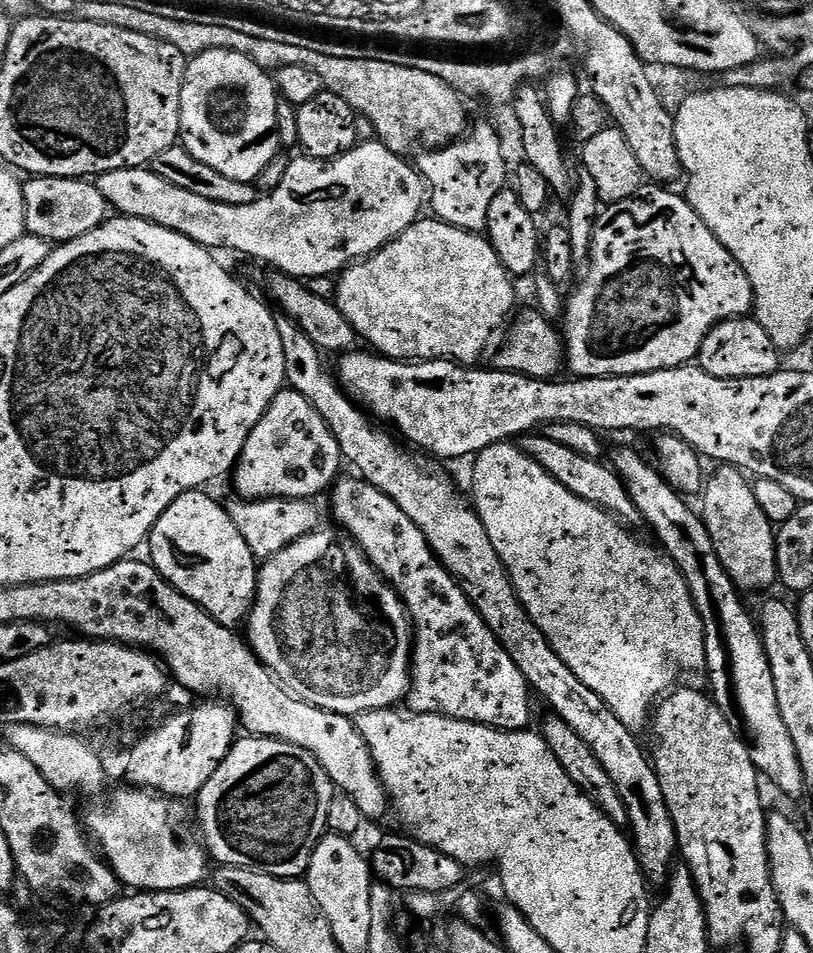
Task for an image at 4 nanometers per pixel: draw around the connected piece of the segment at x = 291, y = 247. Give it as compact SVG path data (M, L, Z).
M357 143L355 148L333 160L303 159L290 161L276 189L265 196L263 193L246 206L210 202L210 198L202 198L191 190L182 190L182 186L174 186L174 182L166 182L166 178L148 166L110 170L95 177L94 183L102 198L106 198L109 209L121 216L169 228L209 250L229 248L232 252L241 252L252 260L269 264L269 269L297 278L339 274L357 260L373 256L421 219L423 212L420 211L426 208L426 185L419 171L413 165L411 168L403 155L392 153L382 143Z

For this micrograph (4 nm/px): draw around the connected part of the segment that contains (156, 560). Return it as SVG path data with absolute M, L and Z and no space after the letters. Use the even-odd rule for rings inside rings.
M204 490L184 492L174 498L174 502L170 502L168 509L160 515L158 522L149 532L146 549L148 548L149 554L152 555L152 567L159 570L170 586L193 600L203 612L214 618L214 622L236 630L247 621L248 613L256 602L258 557L252 553L250 546L246 546L246 538L238 534L238 526L234 526L227 507L223 503L220 505L214 497L207 496L206 493Z

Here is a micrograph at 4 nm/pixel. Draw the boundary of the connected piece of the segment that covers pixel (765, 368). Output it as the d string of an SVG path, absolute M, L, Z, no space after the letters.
M735 316L733 320L722 320L712 327L710 334L706 336L700 347L698 366L706 374L710 374L714 378L722 378L723 380L745 380L746 378L769 376L770 374L781 371L782 364L780 364L780 357L782 357L782 352L779 348L776 348L775 342L771 340L769 334L755 318Z

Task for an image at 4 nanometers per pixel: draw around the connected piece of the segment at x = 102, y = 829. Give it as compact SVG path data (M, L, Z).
M124 786L109 798L108 804L96 808L86 816L86 828L91 839L98 845L108 865L120 879L121 885L128 890L142 892L177 892L183 888L203 885L210 876L210 857L198 831L194 812L183 799L161 796L154 792Z

